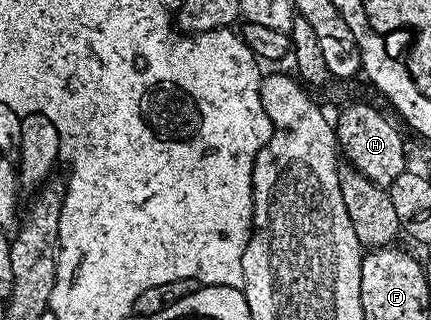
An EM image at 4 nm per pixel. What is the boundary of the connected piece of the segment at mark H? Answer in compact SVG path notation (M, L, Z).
M354 102L338 114L333 123L334 135L338 137L338 149L345 161L359 170L372 184L390 187L396 176L407 173L406 142L402 134L377 110L366 102Z

